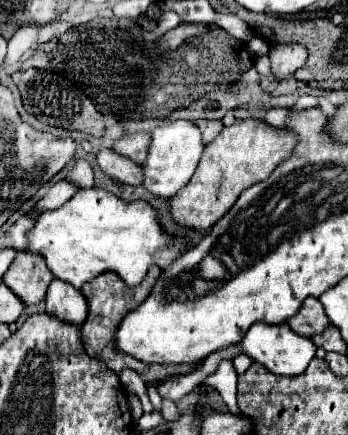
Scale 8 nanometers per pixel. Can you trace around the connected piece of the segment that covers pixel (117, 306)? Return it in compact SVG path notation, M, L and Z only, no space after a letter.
M116 273L98 275L92 283L84 283L84 287L82 287L80 291L82 291L82 295L84 295L86 301L88 301L88 317L86 317L86 321L80 325L80 341L84 343L84 349L86 349L88 355L102 359L102 361L108 365L108 369L112 369L112 371L116 371L116 373L120 373L122 367L130 367L130 369L134 369L138 375L142 375L142 379L144 379L146 383L158 383L158 381L162 381L162 379L166 379L166 377L170 377L170 375L178 375L178 373L184 375L184 373L190 373L190 371L192 371L192 367L188 367L188 365L180 365L180 367L144 365L144 363L138 363L136 359L124 355L124 353L118 353L118 351L112 347L112 343L114 343L114 333L116 333L116 329L118 329L120 319L122 319L128 311L132 311L134 307L140 305L138 299L136 299L136 293L134 293L136 289L128 287Z

